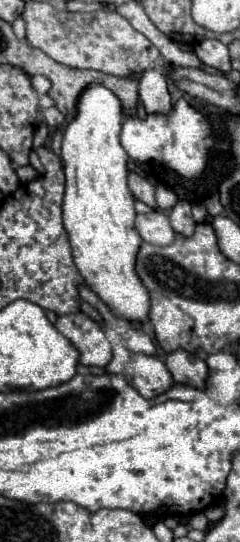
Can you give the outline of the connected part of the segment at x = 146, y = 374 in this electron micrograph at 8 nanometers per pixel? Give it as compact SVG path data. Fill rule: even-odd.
M134 354L128 366L128 376L132 378L134 388L148 400L168 392L168 388L174 384L166 364L156 356Z

